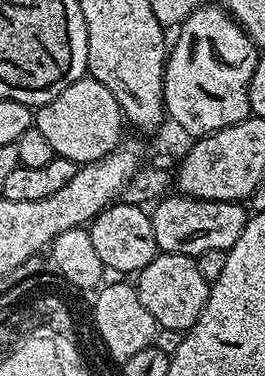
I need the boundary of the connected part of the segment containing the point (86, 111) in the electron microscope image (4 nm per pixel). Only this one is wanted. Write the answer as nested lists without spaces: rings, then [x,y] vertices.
[[[88,75],[80,77],[67,91],[55,95],[51,103],[40,106],[35,113],[35,128],[51,143],[54,154],[77,162],[78,166],[102,161],[122,144],[123,114],[115,95]]]

